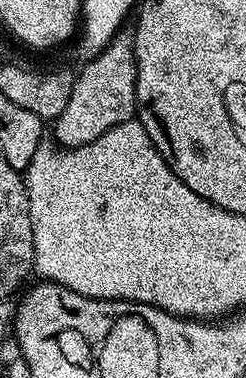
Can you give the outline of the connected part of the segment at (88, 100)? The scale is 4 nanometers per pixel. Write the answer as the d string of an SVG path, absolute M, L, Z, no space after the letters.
M120 31L108 46L94 60L87 62L79 74L75 74L70 91L70 103L66 103L66 111L54 118L56 125L56 141L68 149L76 149L79 145L91 146L93 141L100 140L106 131L110 131L123 121L131 121L137 116L136 107L136 47L131 36Z

